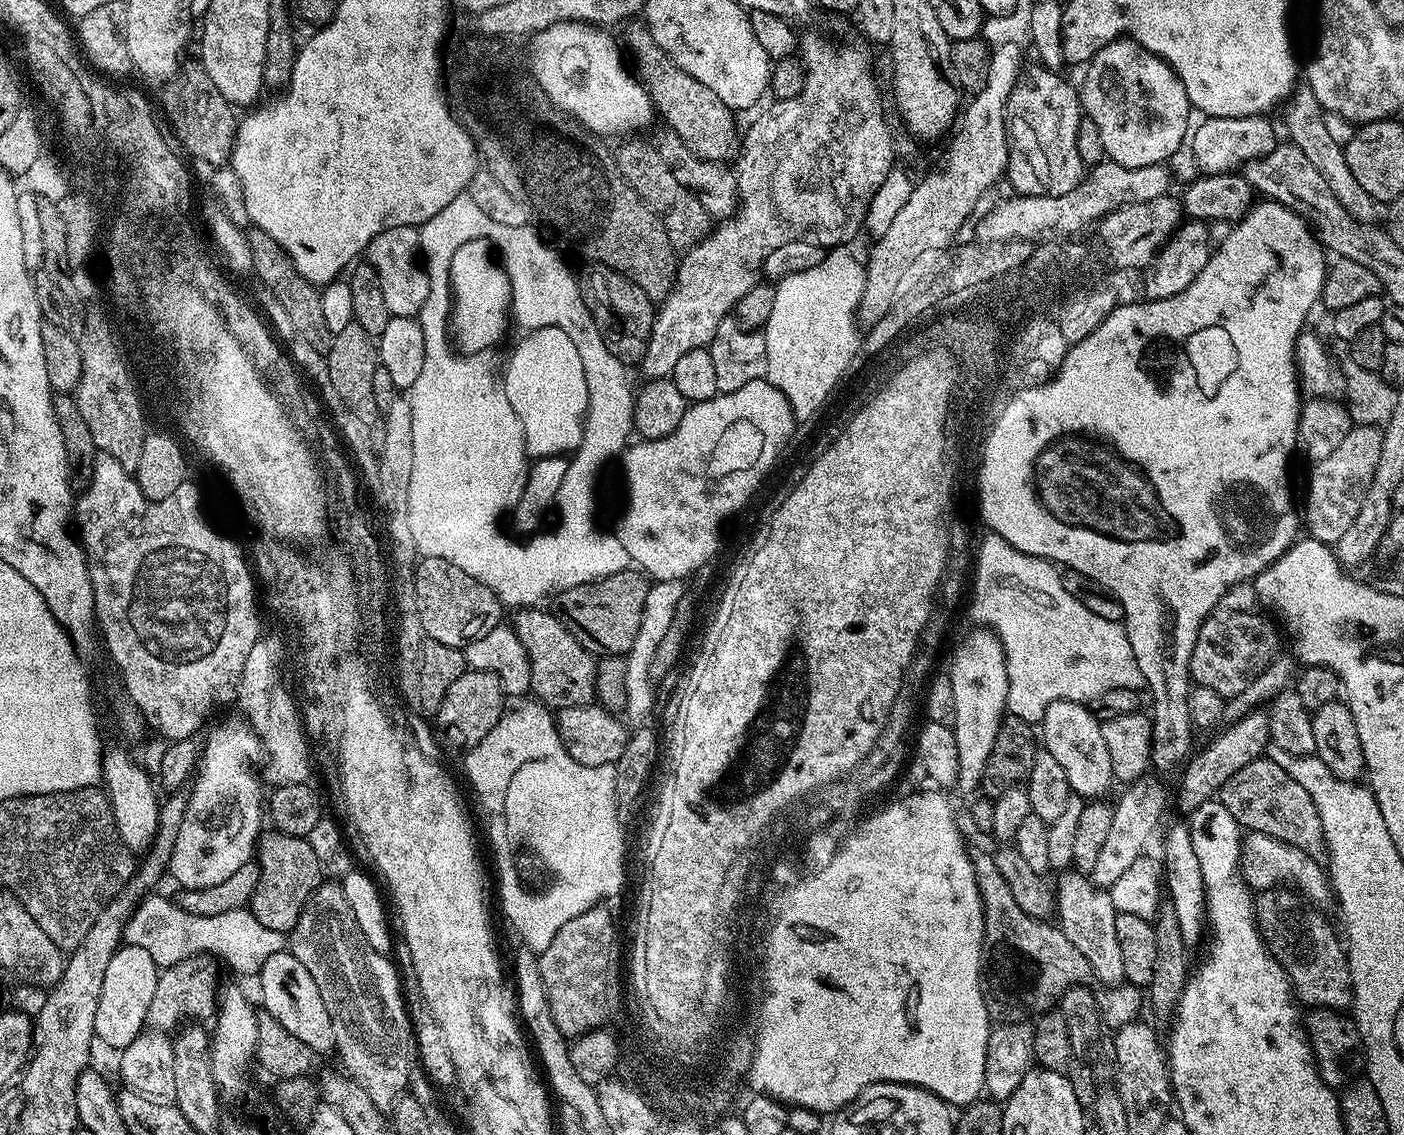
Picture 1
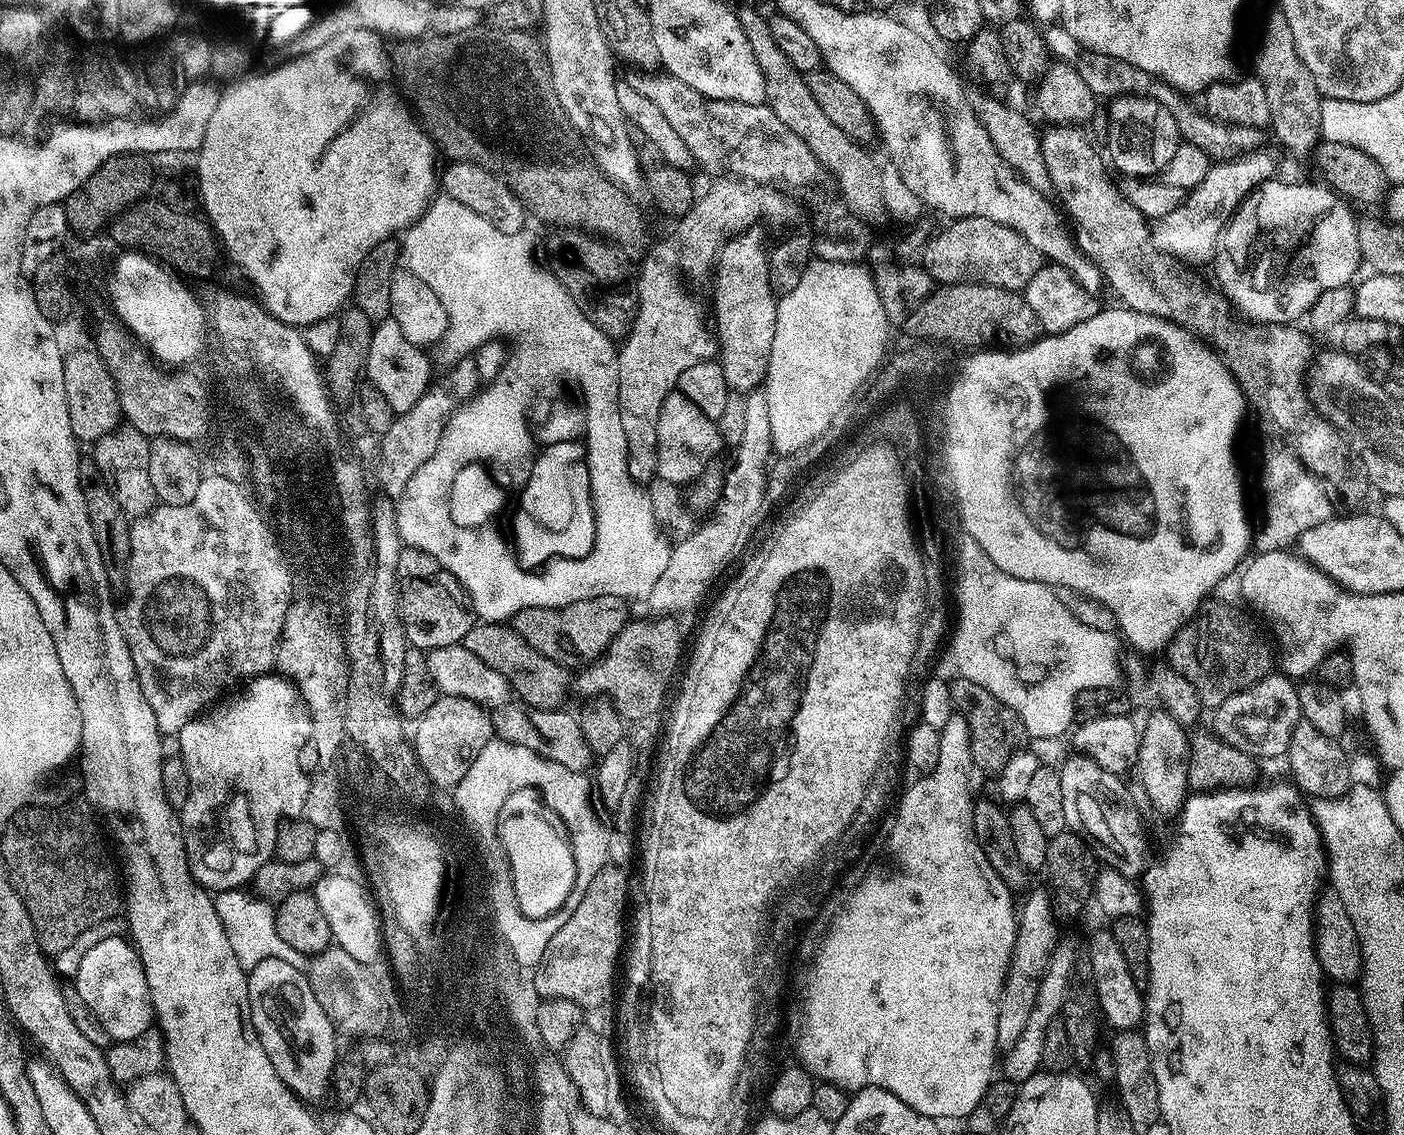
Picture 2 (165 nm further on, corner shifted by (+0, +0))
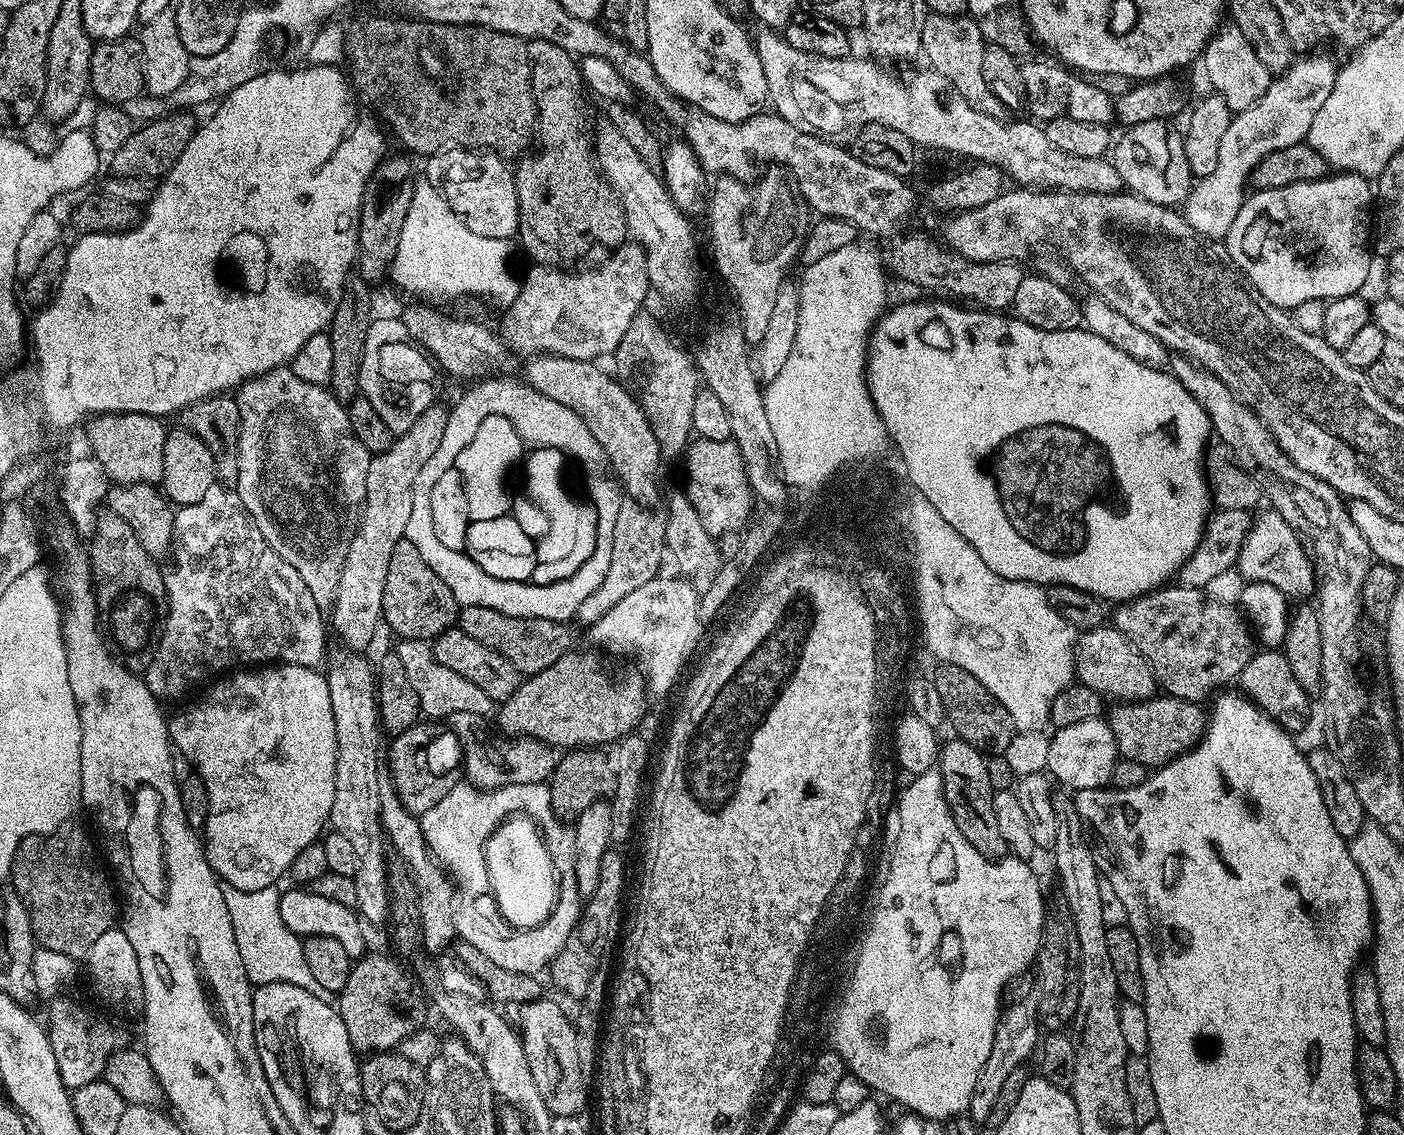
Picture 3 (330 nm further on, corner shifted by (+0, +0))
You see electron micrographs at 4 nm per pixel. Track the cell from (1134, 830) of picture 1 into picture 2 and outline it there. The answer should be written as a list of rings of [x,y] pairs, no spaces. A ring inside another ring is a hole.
[[[1068,934],[1061,935],[1056,941],[1054,950],[1050,954],[1050,962],[1046,966],[1046,974],[1038,986],[1038,998],[1034,998],[1034,1010],[1030,1010],[1030,1016],[1026,1018],[1026,1026],[1022,1029],[1022,1034],[1003,1053],[1002,1068],[1004,1064],[1003,1079],[1013,1082],[1023,1082],[1035,1076],[1042,1068],[1042,1038],[1046,1038],[1046,1026],[1059,1017],[1062,1010],[1062,1002],[1068,993],[1068,986],[1074,979],[1076,968],[1076,940]]]

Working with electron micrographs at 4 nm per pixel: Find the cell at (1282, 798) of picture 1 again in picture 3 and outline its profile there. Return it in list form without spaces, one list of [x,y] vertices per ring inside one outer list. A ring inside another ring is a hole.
[[[1157,694],[1151,700],[1133,700],[1131,702],[1120,702],[1115,705],[1116,709],[1107,713],[1108,726],[1114,734],[1117,753],[1123,759],[1133,760],[1143,764],[1149,770],[1155,770],[1162,764],[1168,764],[1176,757],[1200,743],[1206,731],[1206,712],[1195,700],[1183,700],[1174,698],[1167,694]]]

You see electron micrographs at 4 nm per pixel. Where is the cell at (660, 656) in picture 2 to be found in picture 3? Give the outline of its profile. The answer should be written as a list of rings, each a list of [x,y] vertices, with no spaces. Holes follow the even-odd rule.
[[[573,650],[568,652],[554,666],[546,666],[538,674],[521,679],[518,690],[499,705],[500,728],[505,737],[519,738],[533,736],[536,740],[545,740],[557,750],[580,750],[585,746],[615,745],[624,736],[631,736],[640,727],[644,716],[644,707],[649,697],[646,695],[646,681],[643,675],[624,676],[621,680],[611,680],[600,669],[600,660],[588,652]]]

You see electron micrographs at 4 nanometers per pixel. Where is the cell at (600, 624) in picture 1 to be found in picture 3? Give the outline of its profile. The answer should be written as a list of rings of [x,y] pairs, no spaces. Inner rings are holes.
[[[463,606],[458,612],[458,627],[470,634],[482,646],[490,646],[502,658],[506,658],[527,678],[546,670],[546,666],[554,666],[558,658],[573,651],[571,623],[550,618],[518,618],[510,614],[502,614],[498,610],[490,610],[490,606]]]

